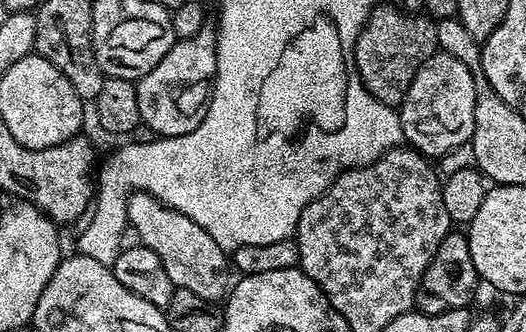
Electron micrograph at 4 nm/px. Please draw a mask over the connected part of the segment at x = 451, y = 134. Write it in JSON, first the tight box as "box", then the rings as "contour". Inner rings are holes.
{"box":[400,52,480,160],"contour":[[[441,52],[432,55],[416,72],[402,101],[400,117],[403,139],[419,154],[438,160],[473,139],[476,100],[480,89],[474,78],[475,71],[456,60],[456,56]]]}

